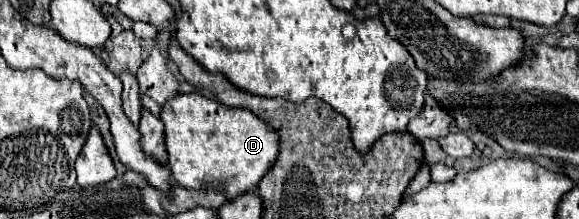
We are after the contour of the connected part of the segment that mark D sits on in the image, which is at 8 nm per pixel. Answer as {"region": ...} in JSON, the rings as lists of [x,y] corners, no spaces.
{"region":[[[199,93],[175,95],[171,103],[165,103],[161,107],[159,119],[165,125],[165,147],[169,153],[169,169],[173,173],[173,179],[185,189],[215,187],[217,191],[227,191],[227,199],[233,199],[239,193],[257,187],[261,177],[273,165],[279,151],[279,141],[275,131],[259,117],[255,117],[249,109],[231,109]]]}

